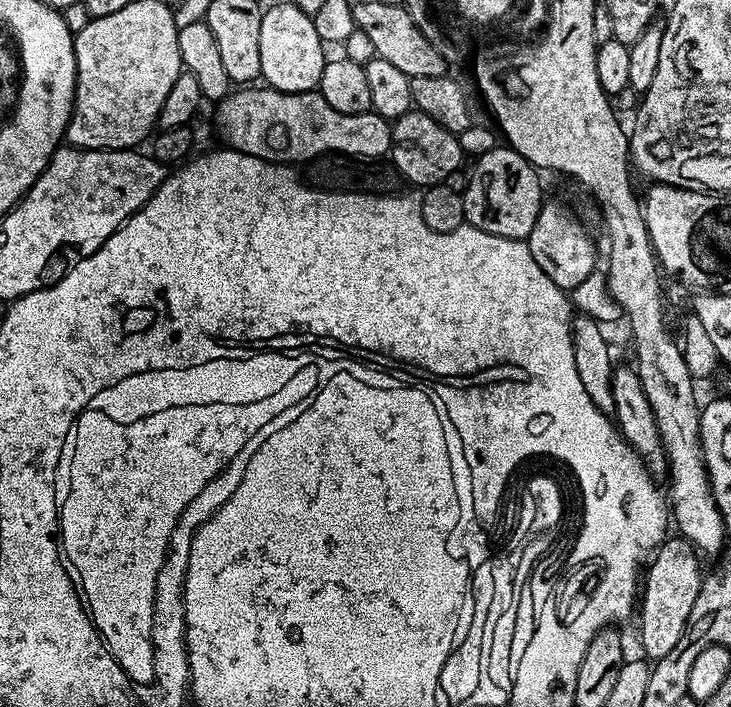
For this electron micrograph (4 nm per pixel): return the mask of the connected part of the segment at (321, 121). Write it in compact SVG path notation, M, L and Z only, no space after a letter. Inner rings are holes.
M244 86L225 96L217 108L220 109L216 112L216 124L227 147L277 164L292 166L297 163L295 160L315 161L325 154L378 160L387 157L392 150L389 121L373 111L338 114L318 90L279 92L267 86Z

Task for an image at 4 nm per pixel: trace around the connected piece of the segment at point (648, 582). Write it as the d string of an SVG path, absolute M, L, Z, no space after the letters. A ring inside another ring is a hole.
M683 538L665 539L655 549L650 563L642 576L642 595L638 600L638 616L640 612L640 648L649 661L655 662L666 658L674 646L678 646L678 638L688 625L690 610L694 610L694 598L698 598L702 571L700 560L692 544Z

